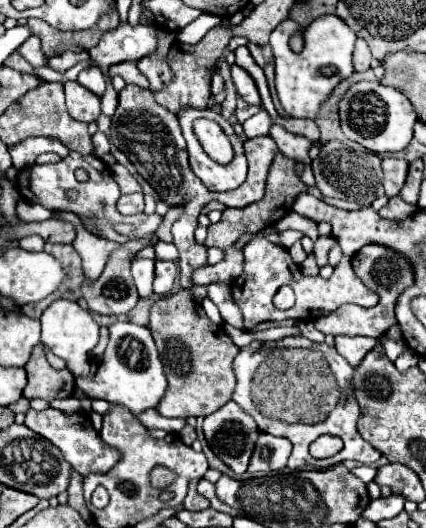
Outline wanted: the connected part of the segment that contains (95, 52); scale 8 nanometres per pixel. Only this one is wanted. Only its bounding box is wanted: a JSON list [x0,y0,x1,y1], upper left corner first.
[89,25,157,75]

